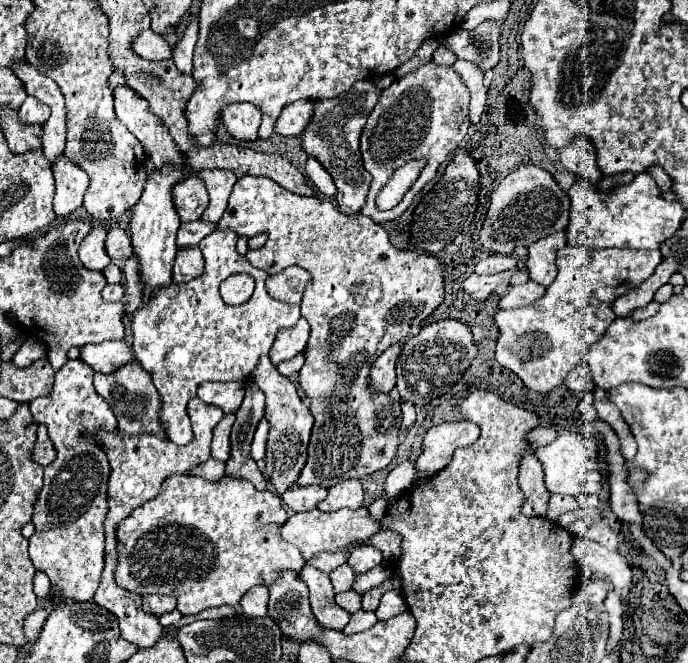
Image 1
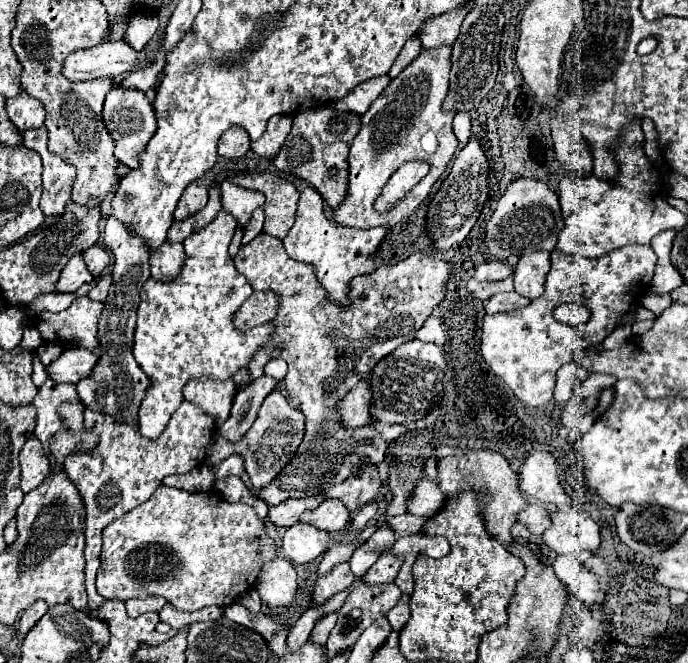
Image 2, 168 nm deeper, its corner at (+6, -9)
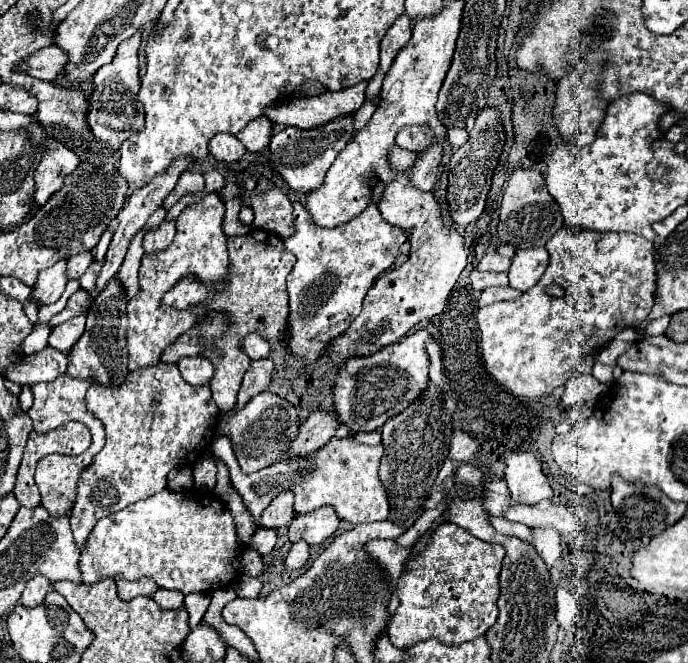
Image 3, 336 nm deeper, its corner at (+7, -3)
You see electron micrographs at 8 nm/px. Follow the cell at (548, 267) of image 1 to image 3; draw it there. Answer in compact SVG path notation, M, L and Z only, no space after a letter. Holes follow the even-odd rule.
M545 248L517 250L509 268L509 286L515 290L529 290L539 282L549 264L549 254Z

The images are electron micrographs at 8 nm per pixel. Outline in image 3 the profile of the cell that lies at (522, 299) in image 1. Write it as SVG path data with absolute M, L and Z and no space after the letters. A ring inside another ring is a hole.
M485 288L479 296L479 306L489 306L493 302L501 302L501 300L513 300L517 298L521 292L517 292L515 288Z

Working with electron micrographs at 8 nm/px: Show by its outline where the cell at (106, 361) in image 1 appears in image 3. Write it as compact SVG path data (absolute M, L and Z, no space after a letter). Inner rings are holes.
M45 348L37 354L25 356L21 362L17 362L17 366L5 368L5 374L1 376L21 386L33 386L37 382L51 382L57 376L65 374L65 370L67 370L67 356L53 348Z

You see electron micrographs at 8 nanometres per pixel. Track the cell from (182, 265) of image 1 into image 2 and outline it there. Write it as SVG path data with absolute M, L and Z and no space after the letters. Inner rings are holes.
M162 244L154 254L150 254L152 276L156 280L174 280L184 264L184 246L182 244Z

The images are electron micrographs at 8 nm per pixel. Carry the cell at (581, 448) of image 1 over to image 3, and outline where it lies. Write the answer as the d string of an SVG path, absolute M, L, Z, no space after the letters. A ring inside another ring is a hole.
M515 452L505 460L503 478L515 504L533 506L553 496L553 490L541 470L539 460L531 452Z

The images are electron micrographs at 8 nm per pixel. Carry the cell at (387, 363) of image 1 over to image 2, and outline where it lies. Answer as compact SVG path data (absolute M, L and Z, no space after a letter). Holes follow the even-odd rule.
M366 376L362 382L358 382L340 402L338 412L344 426L358 428L372 424L370 416L370 404L372 404L372 392L370 392L370 376Z

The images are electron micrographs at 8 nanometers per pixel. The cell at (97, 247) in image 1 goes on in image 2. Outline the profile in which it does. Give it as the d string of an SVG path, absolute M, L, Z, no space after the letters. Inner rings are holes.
M78 254L68 260L68 264L62 270L62 276L56 284L56 290L58 292L76 292L82 284L92 282L92 278L94 276L90 272L86 272L86 262L82 260L82 254Z

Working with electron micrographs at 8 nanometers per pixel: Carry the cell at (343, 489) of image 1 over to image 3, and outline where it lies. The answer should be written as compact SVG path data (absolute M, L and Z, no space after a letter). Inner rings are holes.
M323 506L309 514L293 518L287 530L287 536L291 544L305 540L309 546L315 546L325 542L337 530L337 526L339 526L339 518L335 510L331 510L329 506Z

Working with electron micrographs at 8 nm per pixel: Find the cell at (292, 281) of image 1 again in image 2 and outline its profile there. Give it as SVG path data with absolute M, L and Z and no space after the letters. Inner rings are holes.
M252 292L252 296L242 304L242 308L234 316L234 324L238 330L248 330L262 322L272 320L278 314L278 294L276 292Z

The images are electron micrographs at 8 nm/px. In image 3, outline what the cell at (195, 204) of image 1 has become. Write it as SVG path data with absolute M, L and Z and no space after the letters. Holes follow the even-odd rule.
M185 170L177 182L177 186L173 188L173 192L163 200L163 206L169 210L181 196L189 194L189 192L199 192L201 188L205 188L205 180L201 172L195 170Z

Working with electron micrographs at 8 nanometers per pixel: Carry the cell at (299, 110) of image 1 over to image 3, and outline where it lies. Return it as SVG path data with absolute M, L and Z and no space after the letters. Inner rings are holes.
M261 116L249 122L249 126L245 126L245 130L237 134L237 138L249 152L261 152L263 148L269 146L271 132L273 132L273 124L265 116Z

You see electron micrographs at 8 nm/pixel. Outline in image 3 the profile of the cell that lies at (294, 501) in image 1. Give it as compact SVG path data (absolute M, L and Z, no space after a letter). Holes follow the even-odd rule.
M281 492L261 514L263 528L287 528L293 520L293 494Z

